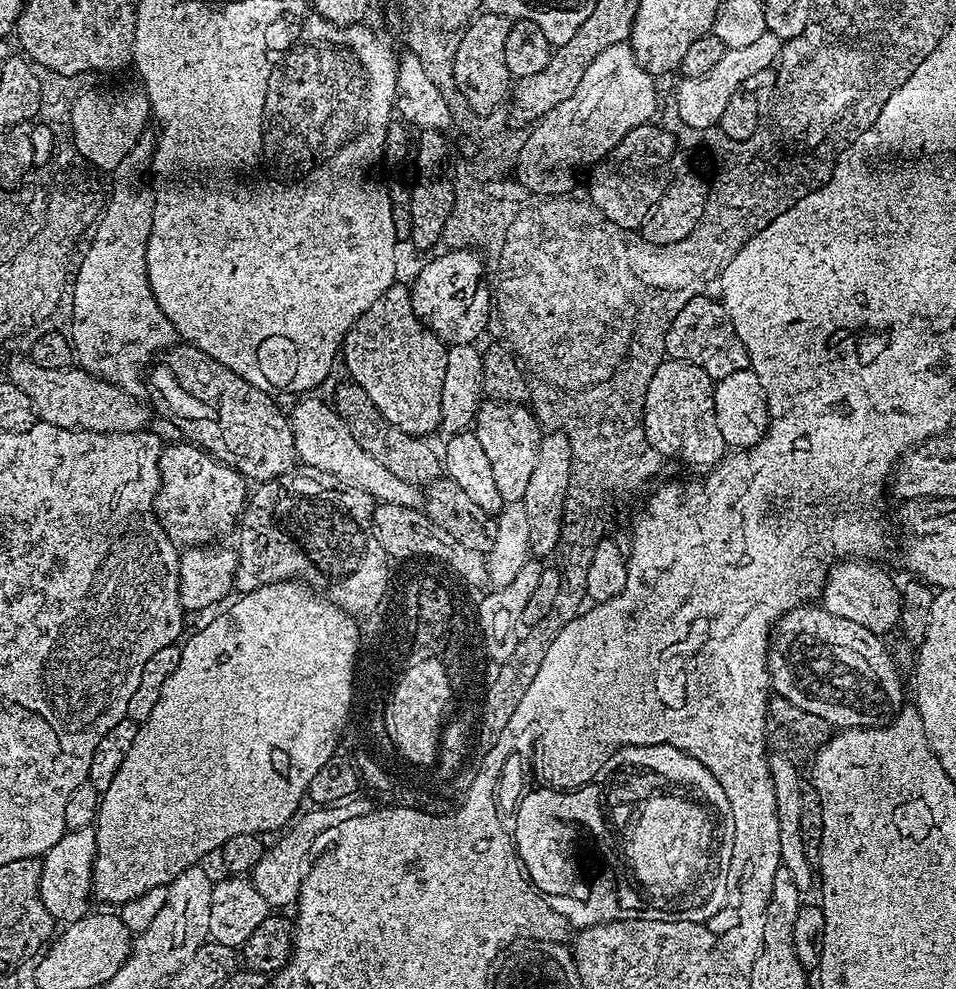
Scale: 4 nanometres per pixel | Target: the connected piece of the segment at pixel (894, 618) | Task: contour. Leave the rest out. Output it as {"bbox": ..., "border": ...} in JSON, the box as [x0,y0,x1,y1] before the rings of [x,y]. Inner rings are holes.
{"bbox":[822,558,902,637],"border":[[[845,558],[833,565],[828,572],[828,581],[824,584],[822,607],[838,618],[850,618],[858,626],[866,626],[875,636],[887,637],[887,632],[897,631],[902,620],[902,592],[894,581],[888,577],[884,568],[868,564],[864,558]]]}

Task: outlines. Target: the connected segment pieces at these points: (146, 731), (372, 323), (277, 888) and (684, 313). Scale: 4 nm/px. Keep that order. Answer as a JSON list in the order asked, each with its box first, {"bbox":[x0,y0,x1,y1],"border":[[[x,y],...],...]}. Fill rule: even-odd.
[{"bbox":[93,584,356,906],"border":[[[275,584],[275,586],[262,585],[261,588],[256,588],[252,592],[243,593],[239,597],[241,600],[233,599],[227,605],[228,609],[221,614],[217,620],[209,622],[205,628],[200,628],[193,634],[192,640],[185,639],[180,648],[180,662],[175,671],[171,673],[165,684],[163,694],[159,698],[159,704],[154,708],[151,714],[135,729],[132,745],[128,748],[128,753],[125,751],[122,756],[116,775],[113,777],[114,782],[110,783],[108,789],[103,789],[100,797],[100,809],[96,815],[94,825],[96,833],[96,861],[93,864],[94,878],[97,882],[97,894],[104,900],[109,900],[113,906],[124,904],[128,900],[133,900],[136,896],[146,894],[146,890],[154,890],[155,888],[163,888],[171,883],[172,880],[178,878],[184,870],[190,867],[199,865],[204,859],[203,856],[208,856],[216,849],[223,849],[223,840],[228,840],[228,832],[244,832],[246,826],[271,826],[278,822],[278,818],[286,816],[294,806],[294,801],[300,800],[300,792],[304,788],[304,784],[308,784],[308,780],[312,780],[313,774],[316,773],[316,768],[320,768],[320,764],[324,764],[324,756],[328,756],[328,752],[332,752],[332,744],[336,744],[336,735],[340,732],[340,724],[344,724],[344,712],[348,712],[348,680],[352,680],[352,656],[356,649],[356,639],[354,639],[354,625],[348,624],[348,619],[345,616],[340,616],[337,608],[328,608],[328,604],[323,604],[322,601],[316,600],[316,595],[313,592],[304,592],[304,588],[299,588],[297,585],[290,584]]]},{"bbox":[342,283,448,437],"border":[[[407,283],[391,284],[362,314],[357,318],[354,326],[344,337],[342,348],[342,364],[348,367],[353,381],[363,384],[370,390],[372,401],[382,415],[391,424],[396,424],[411,436],[427,437],[428,432],[439,429],[442,424],[442,397],[446,392],[446,377],[448,375],[448,348],[443,340],[432,332],[432,329],[420,320],[412,305],[412,294]]]},{"bbox":[250,800,368,908],"border":[[[358,800],[350,806],[344,806],[344,808],[338,808],[338,810],[328,810],[328,812],[316,812],[316,814],[310,814],[306,816],[298,826],[296,826],[296,832],[292,832],[290,836],[284,838],[284,842],[273,848],[270,854],[263,855],[258,866],[250,873],[250,878],[253,882],[253,886],[261,895],[265,896],[271,907],[278,908],[278,906],[291,907],[299,901],[300,892],[305,882],[305,878],[308,877],[309,871],[312,868],[312,863],[308,860],[308,848],[310,848],[310,842],[312,842],[312,836],[320,833],[320,830],[332,826],[332,824],[338,824],[350,816],[356,816],[356,814],[362,814],[368,810],[368,802],[364,800]]]},{"bbox":[664,294,749,382],"border":[[[712,294],[695,296],[693,300],[686,302],[686,306],[678,310],[678,318],[670,322],[670,330],[664,343],[665,353],[671,359],[685,360],[694,366],[702,366],[702,370],[706,370],[713,382],[726,378],[726,374],[738,374],[738,370],[749,368],[748,351],[742,338],[738,338],[736,324],[730,318],[728,309],[727,303],[719,304]],[[700,310],[703,318],[699,315]]]}]

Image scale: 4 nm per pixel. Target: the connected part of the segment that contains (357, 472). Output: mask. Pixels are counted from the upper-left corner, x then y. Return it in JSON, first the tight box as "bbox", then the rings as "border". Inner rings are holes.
{"bbox":[290,398,420,504],"border":[[[312,398],[301,399],[304,401],[290,412],[296,453],[305,465],[317,467],[318,470],[337,476],[342,482],[364,488],[375,499],[396,504],[419,504],[420,489],[417,485],[390,474],[386,466],[382,466],[377,459],[364,450],[356,441],[354,432],[342,426],[340,420],[337,420],[331,403],[323,404],[320,400],[308,399]]]}

